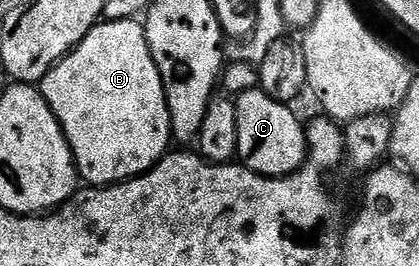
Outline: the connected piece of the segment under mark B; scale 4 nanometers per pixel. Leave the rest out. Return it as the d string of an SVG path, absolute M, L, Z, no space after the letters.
M137 19L106 20L94 25L64 59L58 61L40 82L42 97L60 122L74 155L78 175L87 185L108 188L157 166L172 148L168 102L164 98L164 82L156 62L150 57L146 29Z

